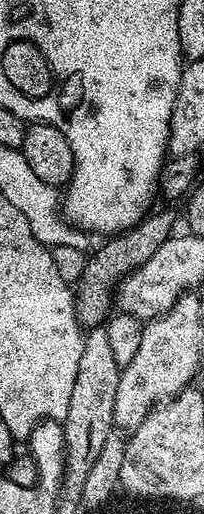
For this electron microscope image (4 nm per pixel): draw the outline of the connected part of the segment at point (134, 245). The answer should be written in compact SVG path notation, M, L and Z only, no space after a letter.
M161 211L152 212L131 229L114 234L87 261L75 287L75 310L78 321L85 329L100 328L111 315L114 304L114 293L118 284L139 266L143 266L165 243L172 233L173 217Z

